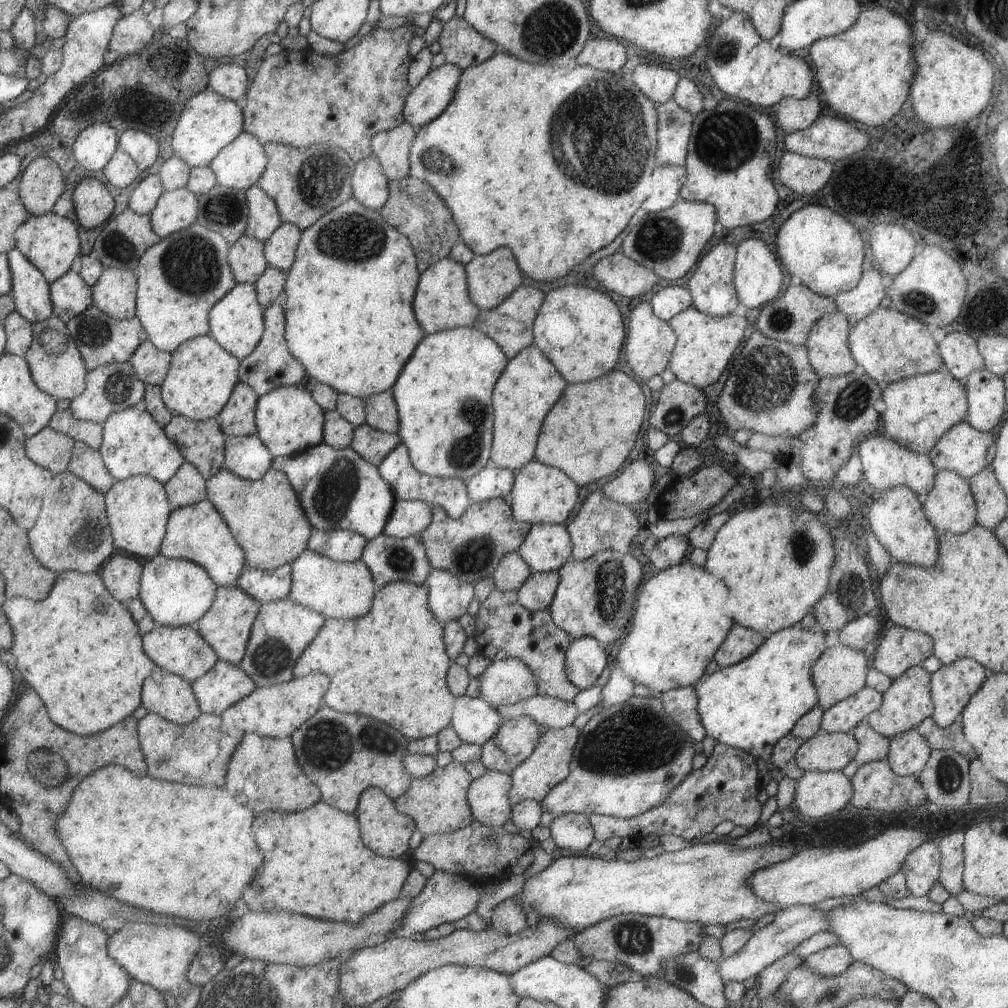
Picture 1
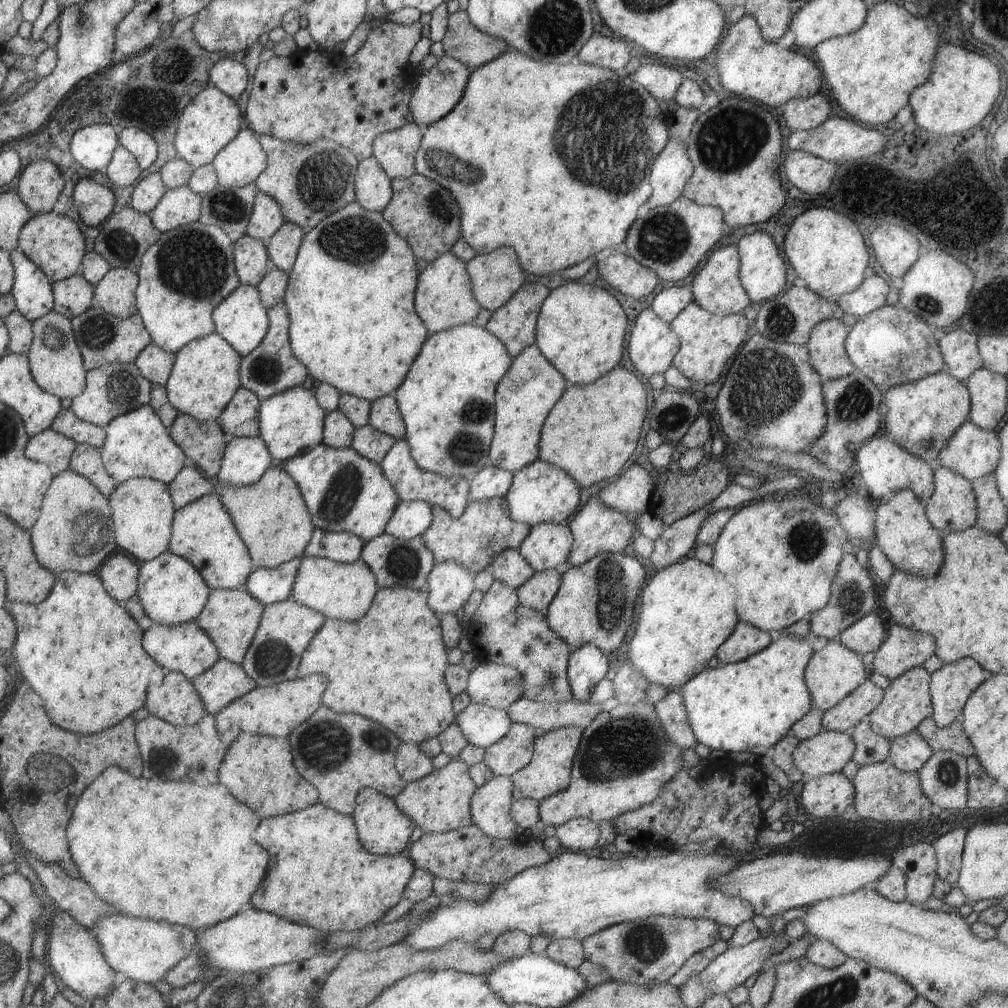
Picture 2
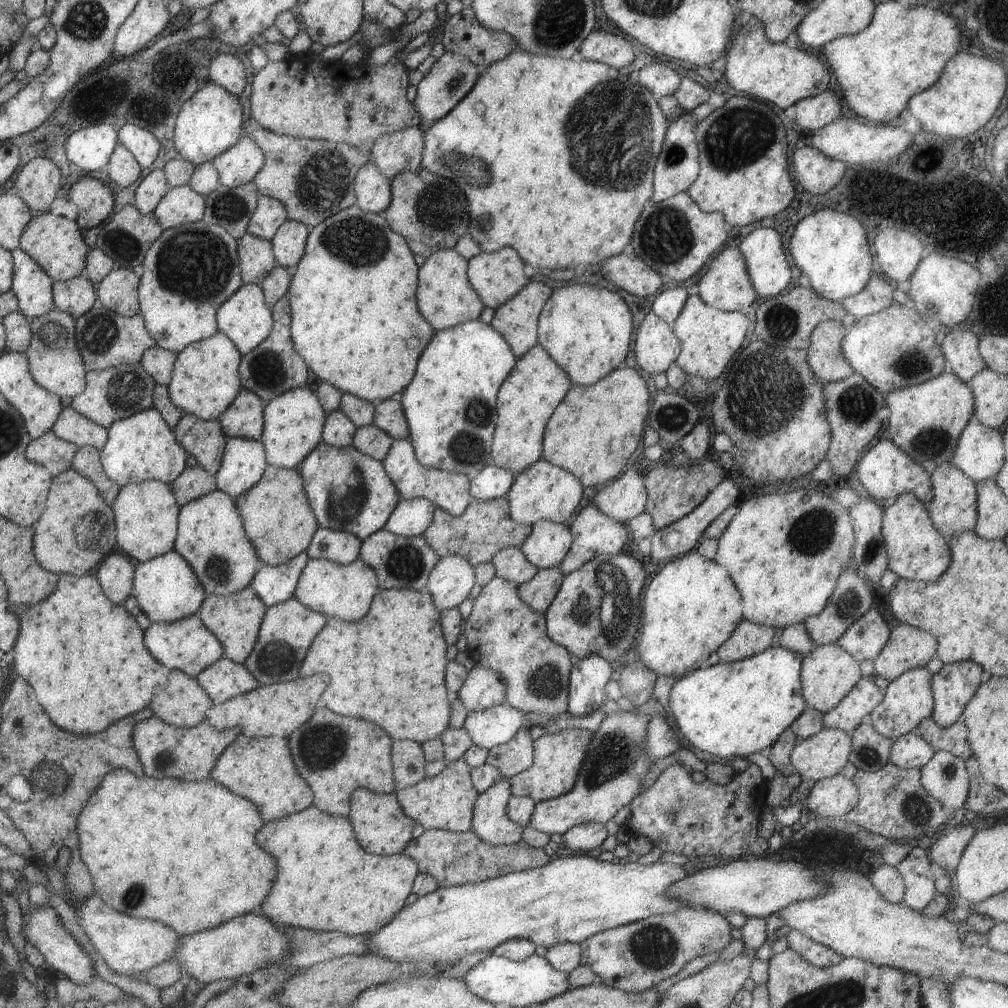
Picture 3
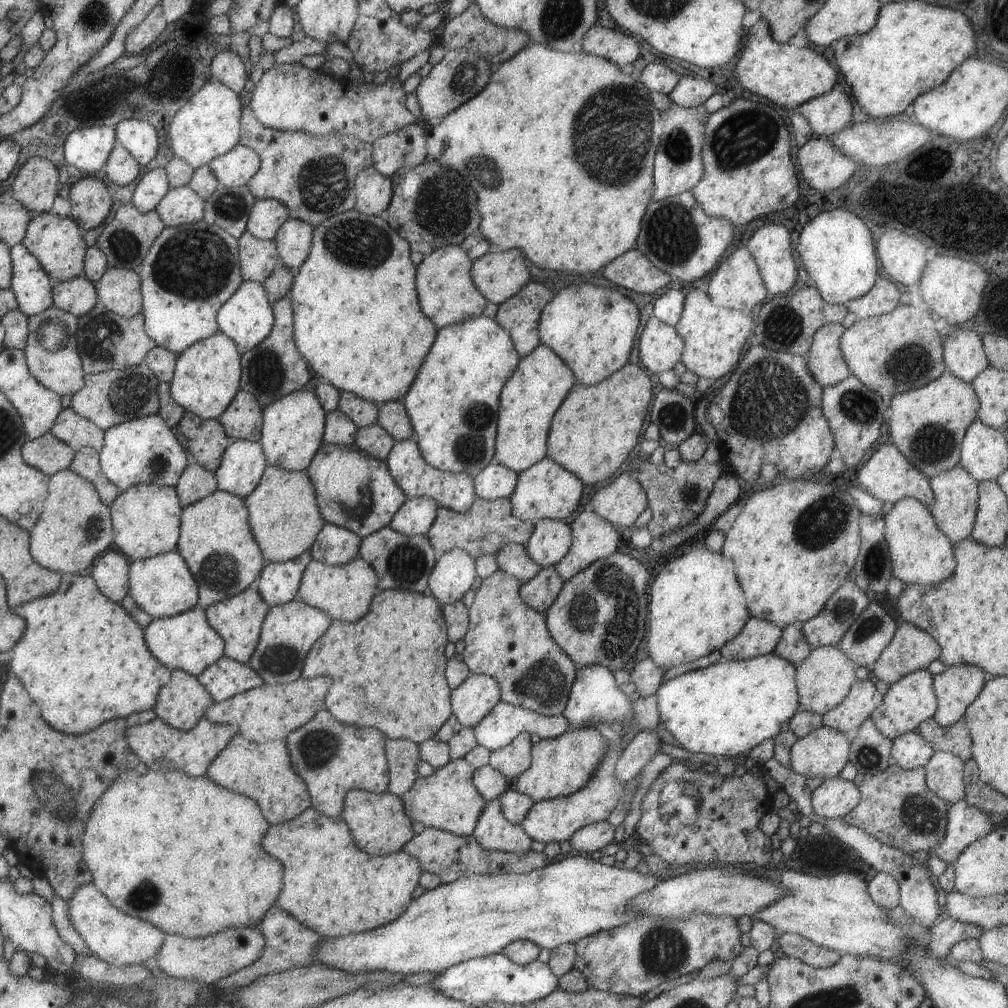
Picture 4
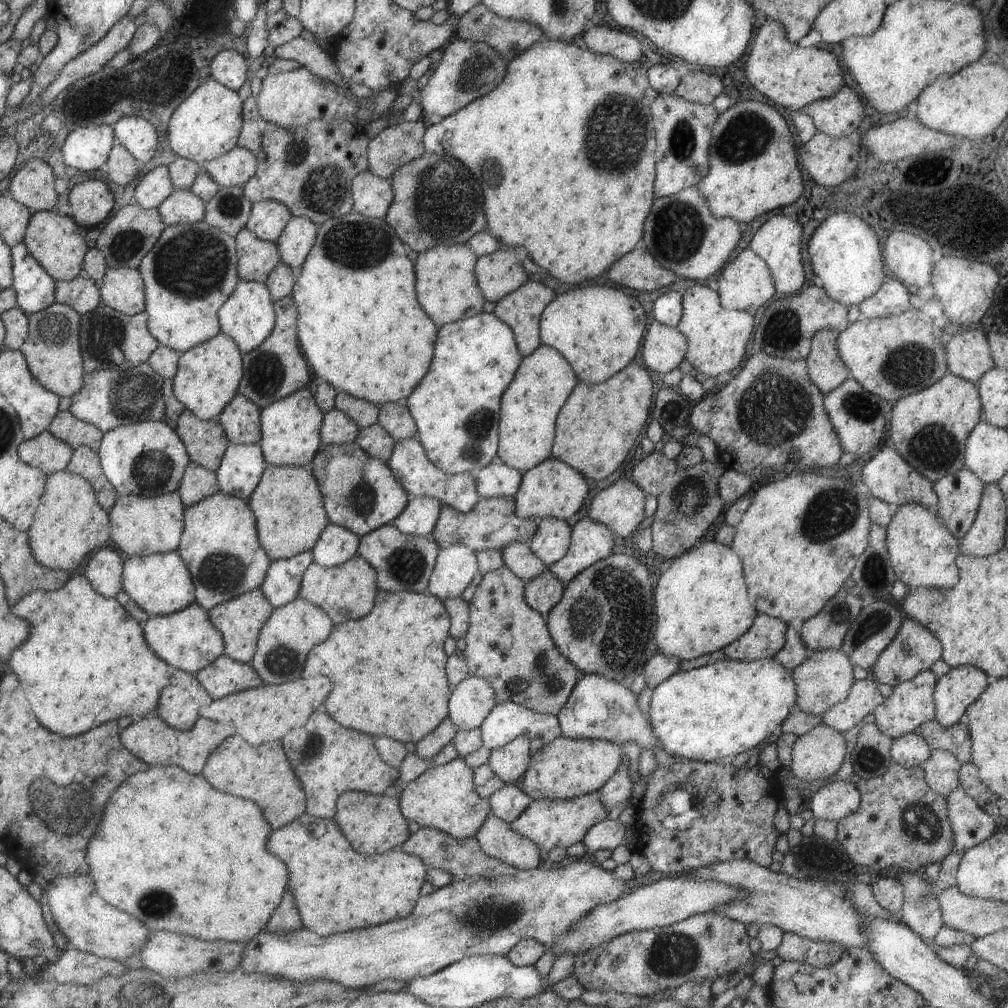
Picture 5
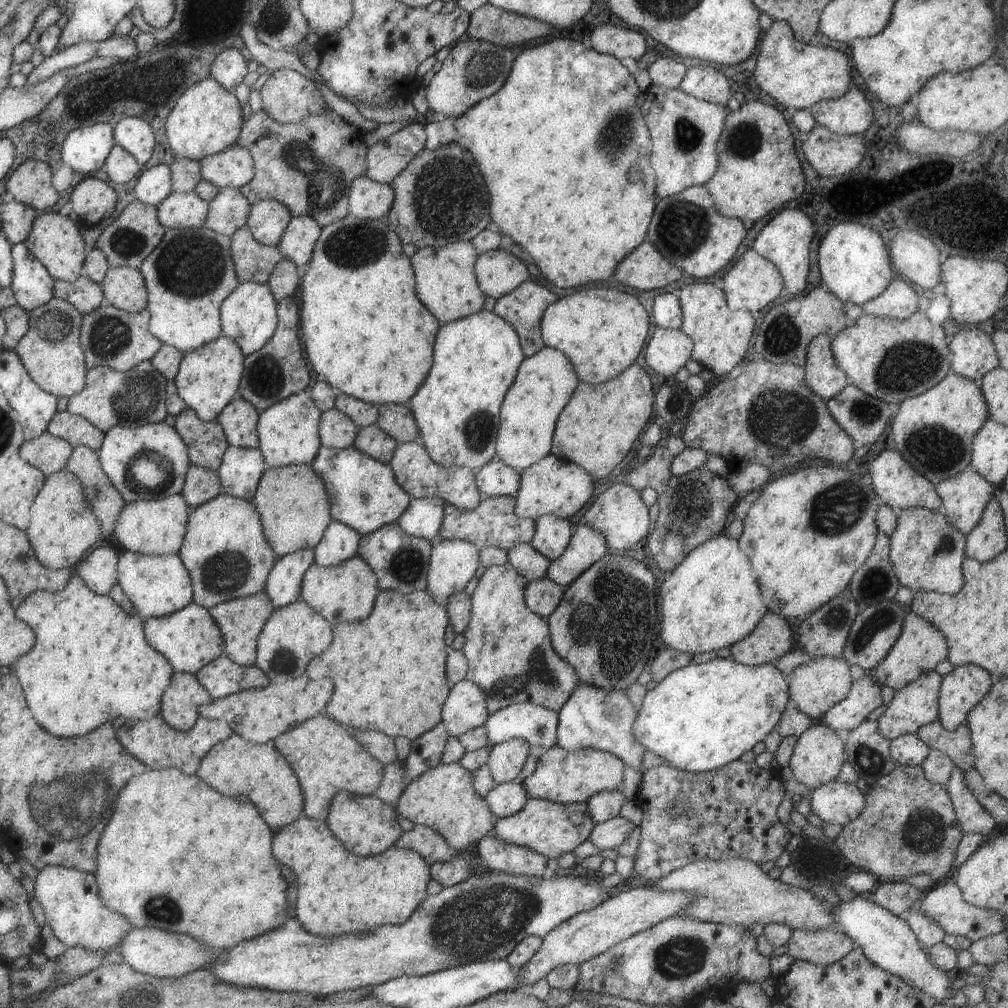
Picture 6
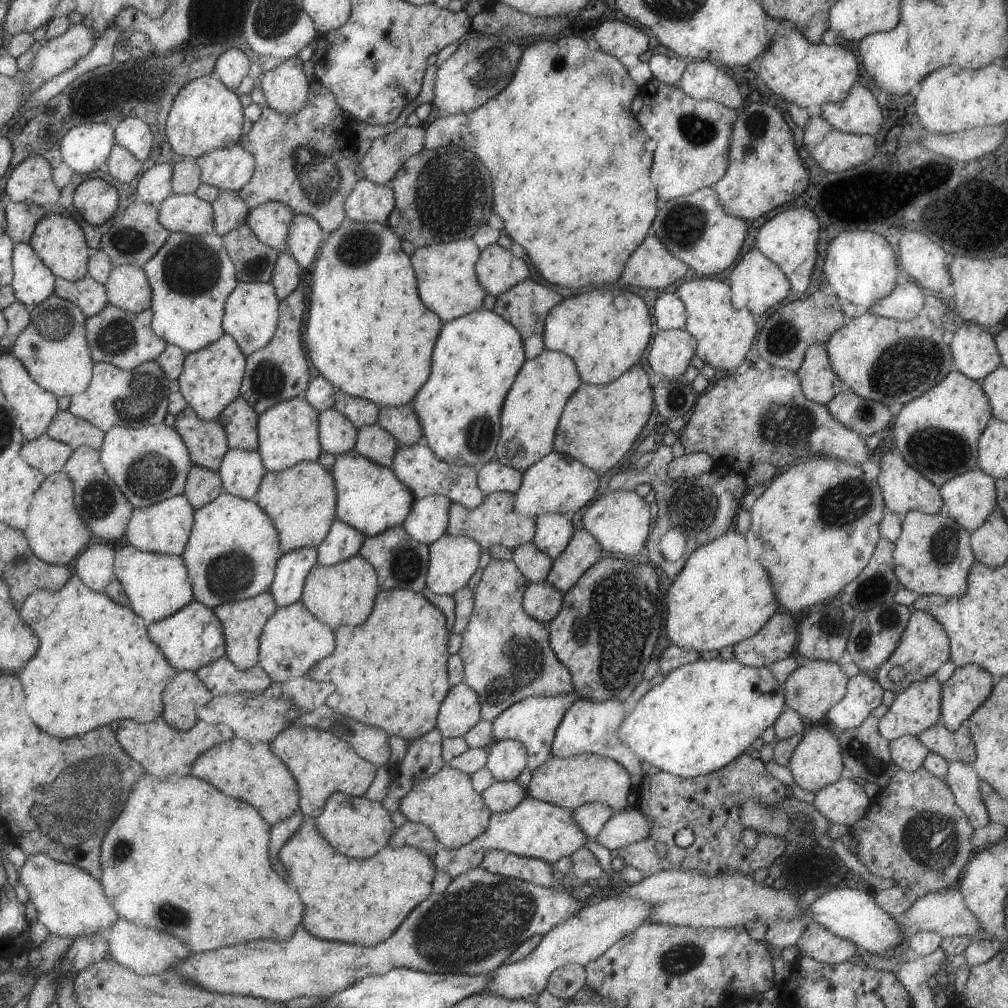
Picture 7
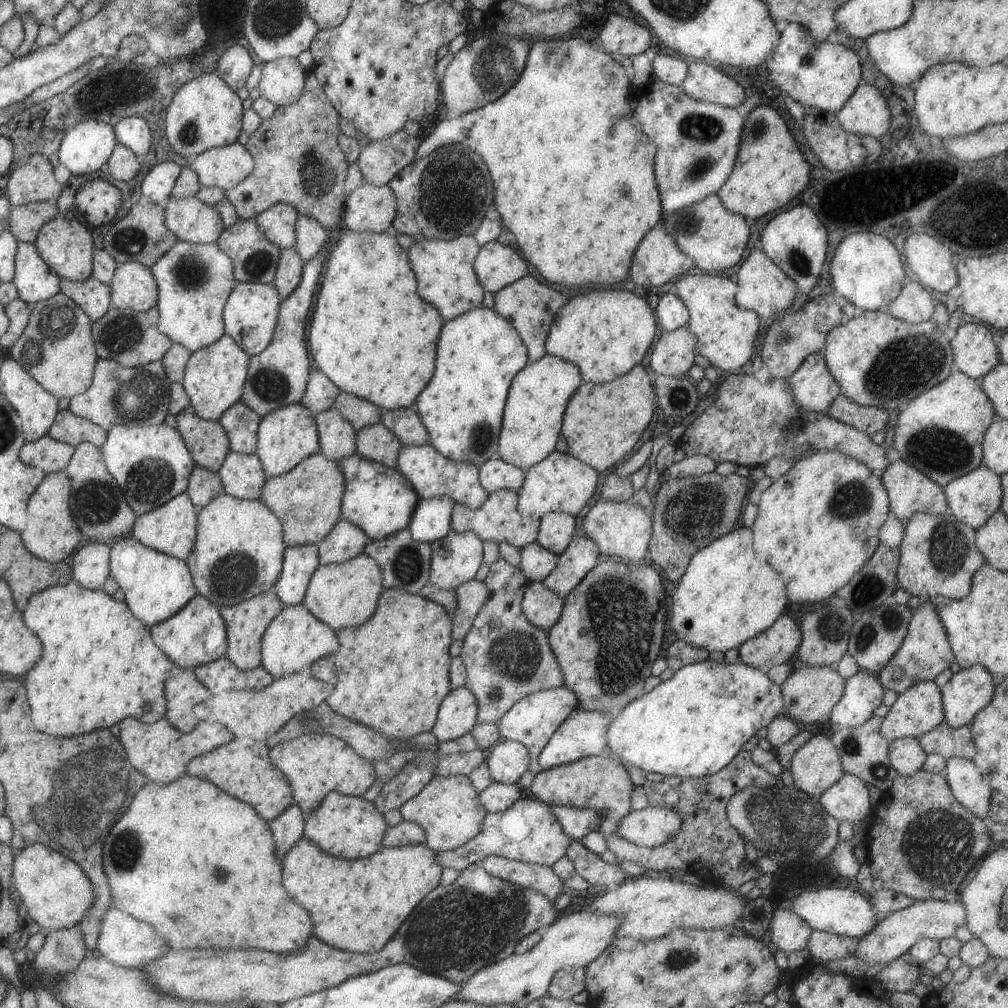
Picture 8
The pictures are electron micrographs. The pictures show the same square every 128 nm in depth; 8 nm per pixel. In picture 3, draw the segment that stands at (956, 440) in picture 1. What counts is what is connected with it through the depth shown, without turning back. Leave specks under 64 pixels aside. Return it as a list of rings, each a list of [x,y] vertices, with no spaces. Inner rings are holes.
[[[972,419],[961,430],[949,464],[976,483],[996,476],[1004,454],[1002,434]]]

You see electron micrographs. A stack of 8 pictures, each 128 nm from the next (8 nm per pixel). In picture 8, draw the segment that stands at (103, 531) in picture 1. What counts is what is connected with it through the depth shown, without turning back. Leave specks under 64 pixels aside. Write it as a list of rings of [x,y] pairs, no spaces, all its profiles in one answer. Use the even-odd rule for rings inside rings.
[[[64,471],[47,473],[26,504],[27,522],[20,532],[24,547],[39,560],[50,563],[67,562],[85,541],[69,510],[70,482]]]

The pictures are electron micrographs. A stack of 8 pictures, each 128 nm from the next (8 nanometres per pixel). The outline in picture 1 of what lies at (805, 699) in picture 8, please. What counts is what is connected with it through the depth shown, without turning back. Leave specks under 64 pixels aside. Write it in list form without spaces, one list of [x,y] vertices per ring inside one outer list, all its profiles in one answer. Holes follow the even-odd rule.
[[[842,645],[826,648],[811,666],[818,706],[824,711],[856,694],[865,686],[867,672],[867,658],[862,651]]]

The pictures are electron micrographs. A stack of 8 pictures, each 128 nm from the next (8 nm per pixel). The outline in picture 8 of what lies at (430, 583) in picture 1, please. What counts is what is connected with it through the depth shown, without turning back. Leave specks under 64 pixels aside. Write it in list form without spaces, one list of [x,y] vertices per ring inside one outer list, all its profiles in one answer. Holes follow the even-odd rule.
[[[453,530],[430,543],[428,582],[443,590],[454,590],[473,579],[482,563],[481,543],[474,532],[458,533]]]

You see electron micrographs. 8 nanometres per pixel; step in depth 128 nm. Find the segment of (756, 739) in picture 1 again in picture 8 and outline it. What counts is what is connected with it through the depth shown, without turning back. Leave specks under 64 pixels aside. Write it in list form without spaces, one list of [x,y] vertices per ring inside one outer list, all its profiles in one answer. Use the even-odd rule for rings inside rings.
[[[707,658],[682,666],[671,678],[628,702],[607,727],[606,746],[619,762],[632,764],[645,773],[701,778],[721,770],[759,728],[782,713],[783,706],[780,686],[773,684],[766,673],[739,661],[728,664]]]

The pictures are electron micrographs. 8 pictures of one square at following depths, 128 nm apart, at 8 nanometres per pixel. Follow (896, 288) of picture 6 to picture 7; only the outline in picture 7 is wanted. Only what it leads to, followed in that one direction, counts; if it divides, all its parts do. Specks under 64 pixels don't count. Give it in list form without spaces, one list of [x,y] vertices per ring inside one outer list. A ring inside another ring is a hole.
[[[915,282],[896,284],[893,290],[867,308],[867,312],[878,317],[905,322],[923,314],[922,288]]]

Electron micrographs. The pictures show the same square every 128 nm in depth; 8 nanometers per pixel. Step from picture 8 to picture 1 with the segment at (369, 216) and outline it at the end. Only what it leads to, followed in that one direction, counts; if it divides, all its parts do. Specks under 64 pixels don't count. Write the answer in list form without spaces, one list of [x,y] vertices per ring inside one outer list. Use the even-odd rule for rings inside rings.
[[[374,155],[354,164],[351,176],[352,198],[367,209],[378,211],[389,196],[388,180]]]

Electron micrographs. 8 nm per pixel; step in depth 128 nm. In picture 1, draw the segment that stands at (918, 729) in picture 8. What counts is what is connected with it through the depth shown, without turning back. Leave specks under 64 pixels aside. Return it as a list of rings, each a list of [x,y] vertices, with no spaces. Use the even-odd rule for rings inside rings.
[[[921,665],[907,668],[901,676],[896,677],[885,693],[882,694],[882,702],[876,711],[867,717],[867,723],[874,732],[884,738],[891,739],[907,730],[914,729],[921,720],[931,717],[933,714],[933,702],[930,696],[930,674]]]

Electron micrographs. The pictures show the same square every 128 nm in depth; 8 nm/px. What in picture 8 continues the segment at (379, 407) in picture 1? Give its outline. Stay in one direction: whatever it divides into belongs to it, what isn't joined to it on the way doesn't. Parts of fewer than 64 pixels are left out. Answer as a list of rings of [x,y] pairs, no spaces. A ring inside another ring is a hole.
[[[413,407],[382,410],[380,423],[392,432],[402,446],[428,444],[428,434]]]

